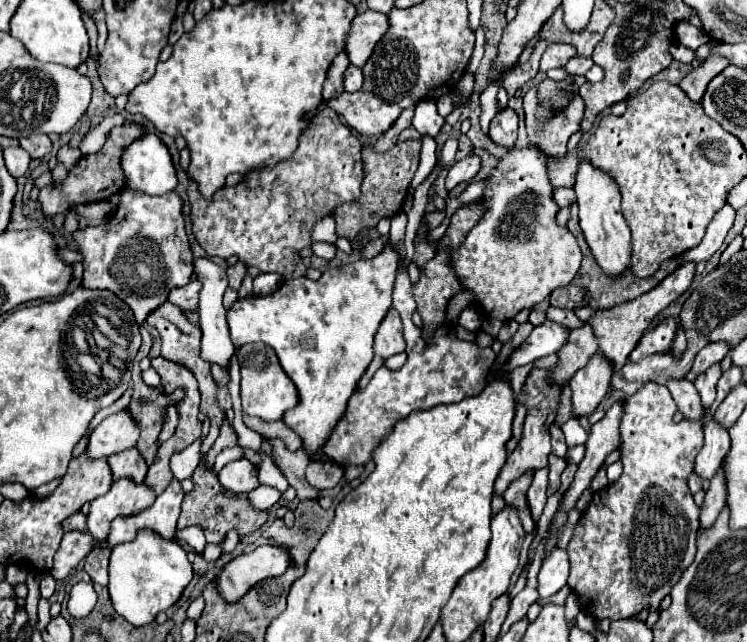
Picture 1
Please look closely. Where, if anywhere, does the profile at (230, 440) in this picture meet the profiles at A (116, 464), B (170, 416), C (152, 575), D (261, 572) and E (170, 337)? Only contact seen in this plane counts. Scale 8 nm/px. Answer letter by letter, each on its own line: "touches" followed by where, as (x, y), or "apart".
A: apart
B: apart
C: apart
D: apart
E: touches (215, 438)

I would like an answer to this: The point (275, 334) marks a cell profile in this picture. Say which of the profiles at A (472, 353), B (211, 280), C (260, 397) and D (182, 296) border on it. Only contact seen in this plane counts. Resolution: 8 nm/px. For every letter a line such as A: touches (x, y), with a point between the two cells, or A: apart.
A: touches (340, 419)
B: touches (229, 330)
C: touches (283, 371)
D: apart

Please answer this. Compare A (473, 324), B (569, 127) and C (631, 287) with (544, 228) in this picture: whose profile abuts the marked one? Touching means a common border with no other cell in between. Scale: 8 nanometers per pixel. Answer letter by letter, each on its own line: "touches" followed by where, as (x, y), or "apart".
A: touches (478, 310)
B: touches (538, 150)
C: touches (580, 263)

